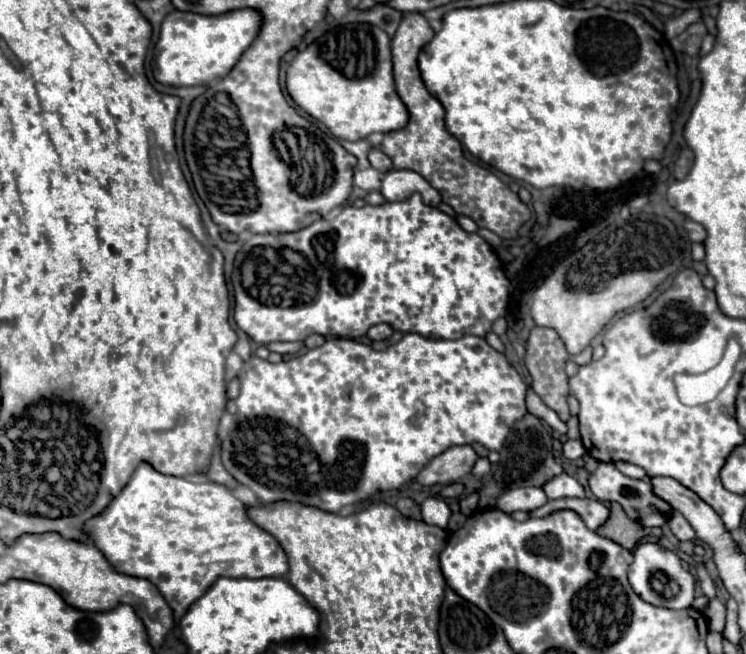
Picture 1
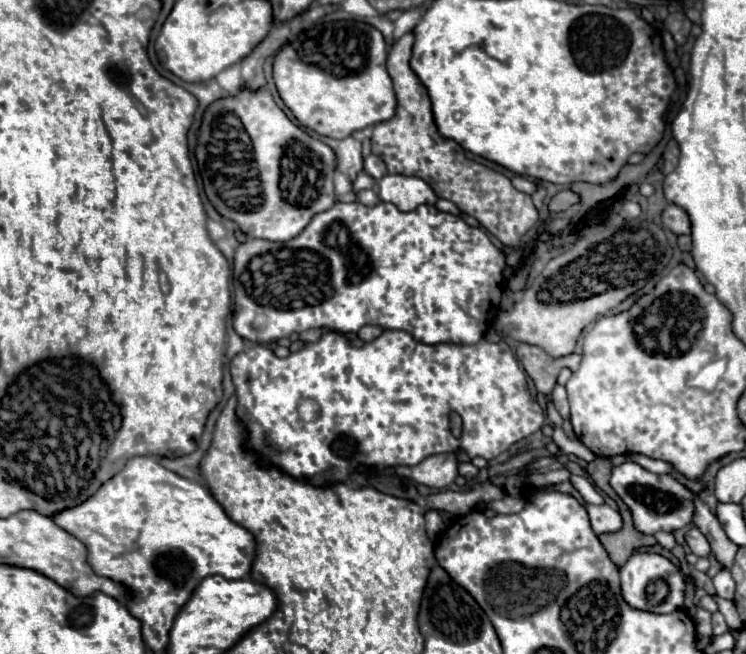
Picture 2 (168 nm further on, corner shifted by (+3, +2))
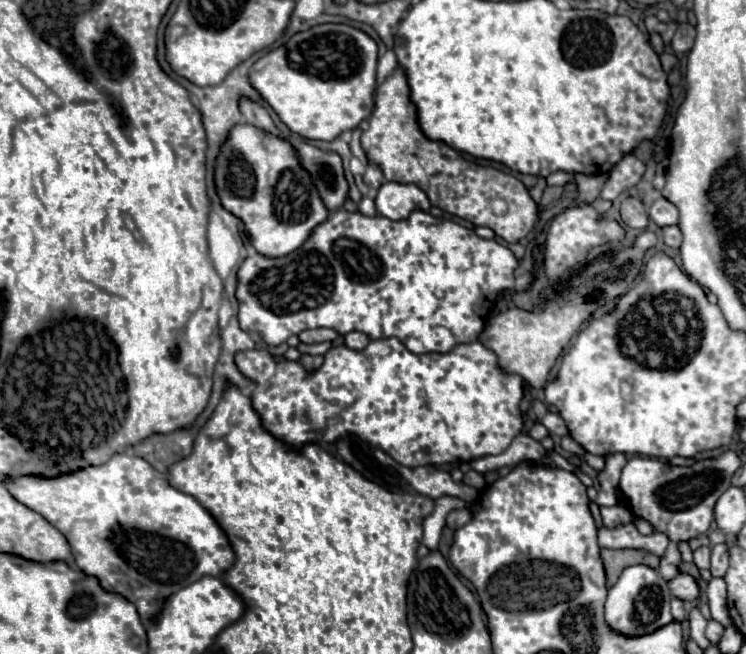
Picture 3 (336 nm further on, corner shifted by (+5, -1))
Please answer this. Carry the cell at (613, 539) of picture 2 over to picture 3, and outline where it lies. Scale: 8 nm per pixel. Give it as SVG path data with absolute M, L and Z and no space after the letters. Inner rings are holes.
M606 548L602 550L602 560L606 568L608 586L614 586L622 570L632 564L646 564L650 568L658 568L658 562L660 562L656 554L650 554L646 550L606 550Z

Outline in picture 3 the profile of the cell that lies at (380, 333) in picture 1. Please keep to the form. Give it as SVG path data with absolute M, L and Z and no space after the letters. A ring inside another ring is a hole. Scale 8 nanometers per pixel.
M350 332L344 336L344 344L352 350L364 350L368 346L368 342L370 342L370 338L362 332Z

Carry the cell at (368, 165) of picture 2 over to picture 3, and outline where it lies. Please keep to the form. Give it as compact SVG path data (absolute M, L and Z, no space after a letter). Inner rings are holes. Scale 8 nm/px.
M370 162L368 168L366 168L366 172L364 172L364 182L366 182L368 186L372 186L372 188L380 188L382 182L384 182L382 170Z

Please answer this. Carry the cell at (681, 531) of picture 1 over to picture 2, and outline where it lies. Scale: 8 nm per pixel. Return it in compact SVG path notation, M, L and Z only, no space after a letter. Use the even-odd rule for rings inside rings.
M690 527L688 533L686 533L686 543L688 543L688 547L690 547L690 551L692 551L694 555L698 555L698 557L708 557L708 555L710 555L710 543L708 543L708 539L702 535L700 529Z

